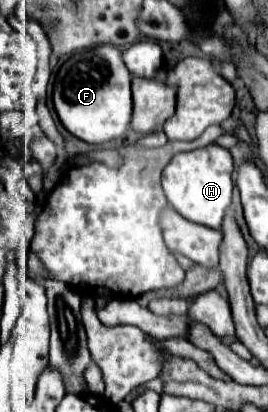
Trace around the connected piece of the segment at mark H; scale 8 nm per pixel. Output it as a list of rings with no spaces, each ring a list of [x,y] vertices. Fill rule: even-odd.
[[[208,144],[192,152],[178,152],[172,156],[162,172],[162,190],[172,208],[186,220],[220,228],[232,204],[232,170],[234,166],[230,152],[218,144]]]

